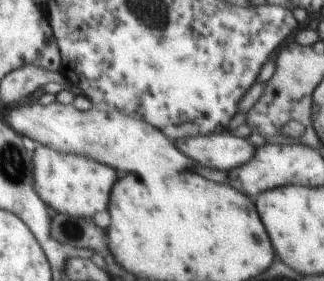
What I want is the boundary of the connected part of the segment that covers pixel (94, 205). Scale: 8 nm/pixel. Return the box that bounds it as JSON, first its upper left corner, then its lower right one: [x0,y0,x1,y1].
[33,144,116,219]

